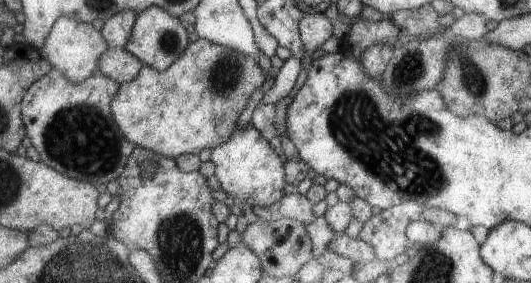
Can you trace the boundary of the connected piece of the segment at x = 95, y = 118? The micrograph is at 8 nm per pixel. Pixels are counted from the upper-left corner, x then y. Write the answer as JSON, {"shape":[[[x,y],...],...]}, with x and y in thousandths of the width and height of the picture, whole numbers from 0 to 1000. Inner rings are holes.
{"shape":[[[98,240],[81,276],[60,293],[43,346],[43,435],[51,449],[58,516],[75,551],[72,569],[115,618],[173,657],[203,647],[207,633],[218,636],[222,618],[232,615],[239,565],[256,516],[234,491],[209,406],[209,360],[222,314],[218,286],[188,251],[156,286],[136,293],[117,254]]]}

